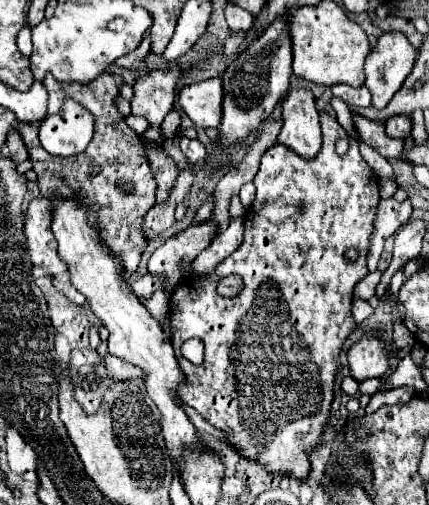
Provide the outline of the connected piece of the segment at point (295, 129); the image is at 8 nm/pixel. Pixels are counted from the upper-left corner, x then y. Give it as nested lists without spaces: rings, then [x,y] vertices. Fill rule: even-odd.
[[[291,89],[283,103],[283,127],[277,143],[289,147],[303,159],[313,159],[321,149],[321,127],[315,99],[309,89]]]

